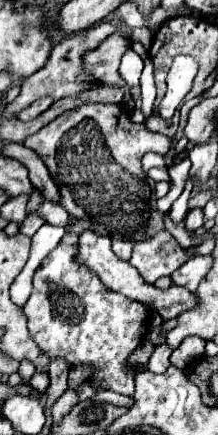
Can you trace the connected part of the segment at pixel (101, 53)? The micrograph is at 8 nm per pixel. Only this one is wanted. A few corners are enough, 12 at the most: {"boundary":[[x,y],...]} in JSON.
{"boundary":[[114,33],[84,55],[84,69],[104,85],[124,91],[134,109],[132,89],[120,77],[120,59],[132,41]]}

